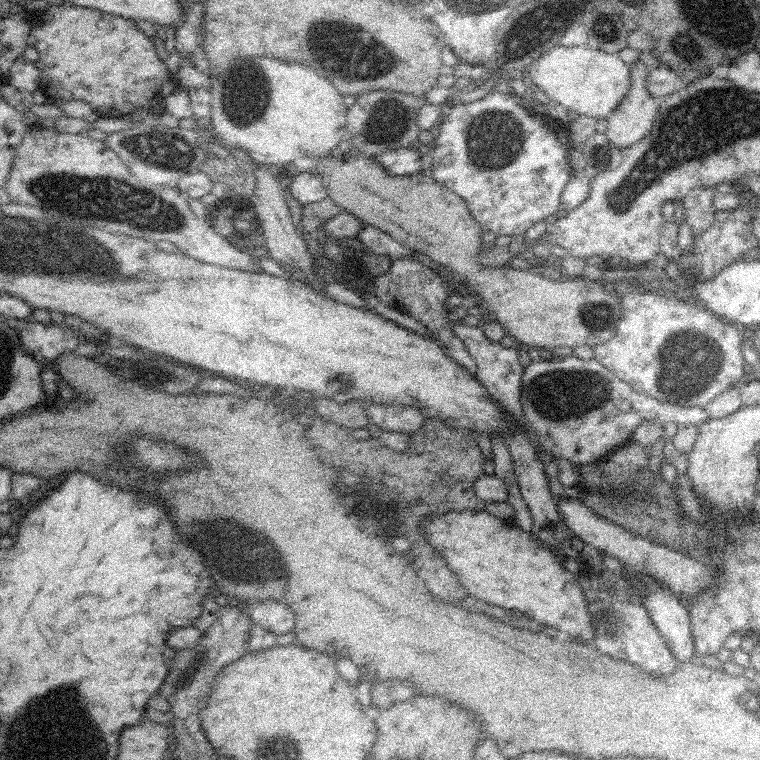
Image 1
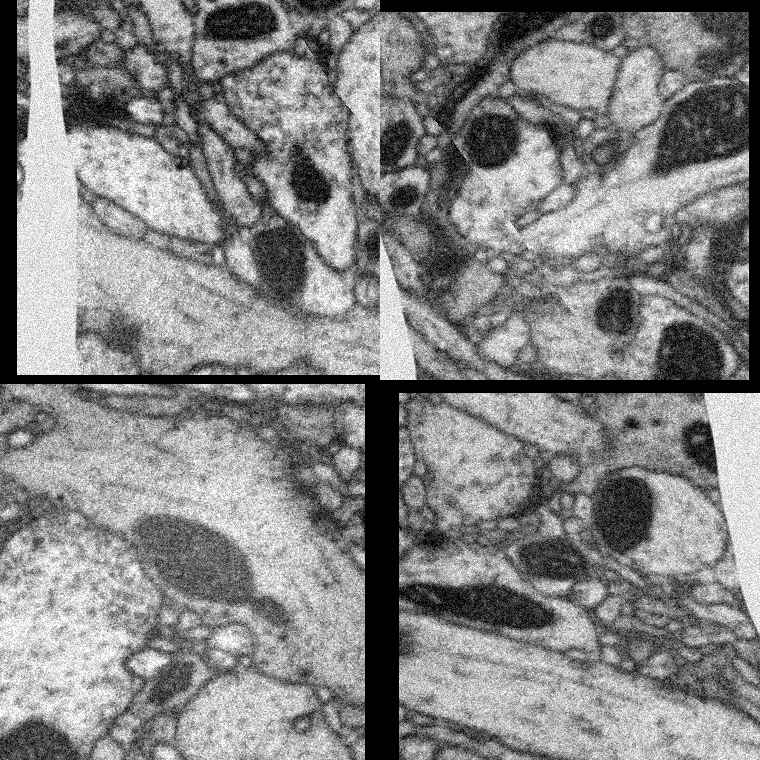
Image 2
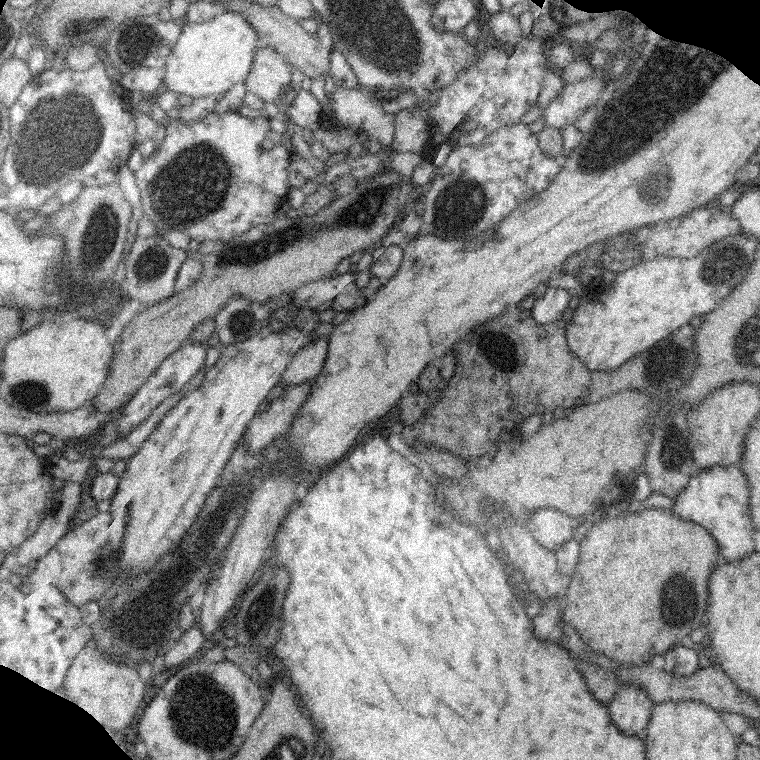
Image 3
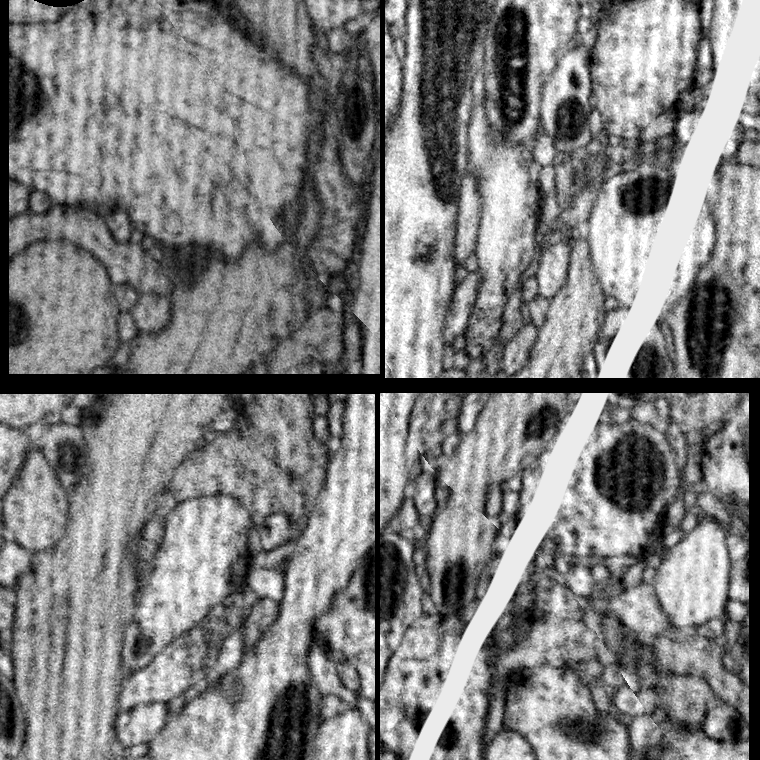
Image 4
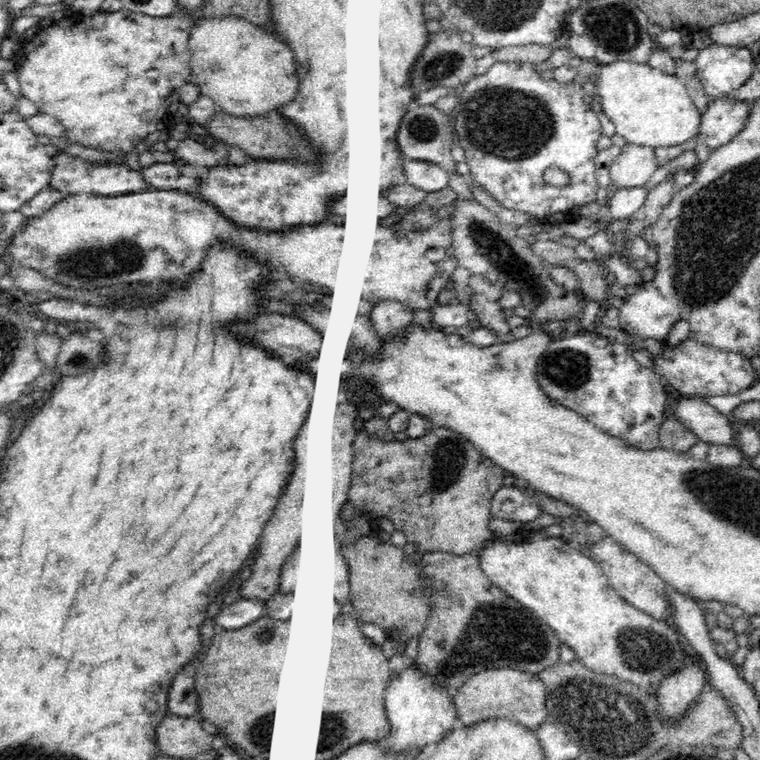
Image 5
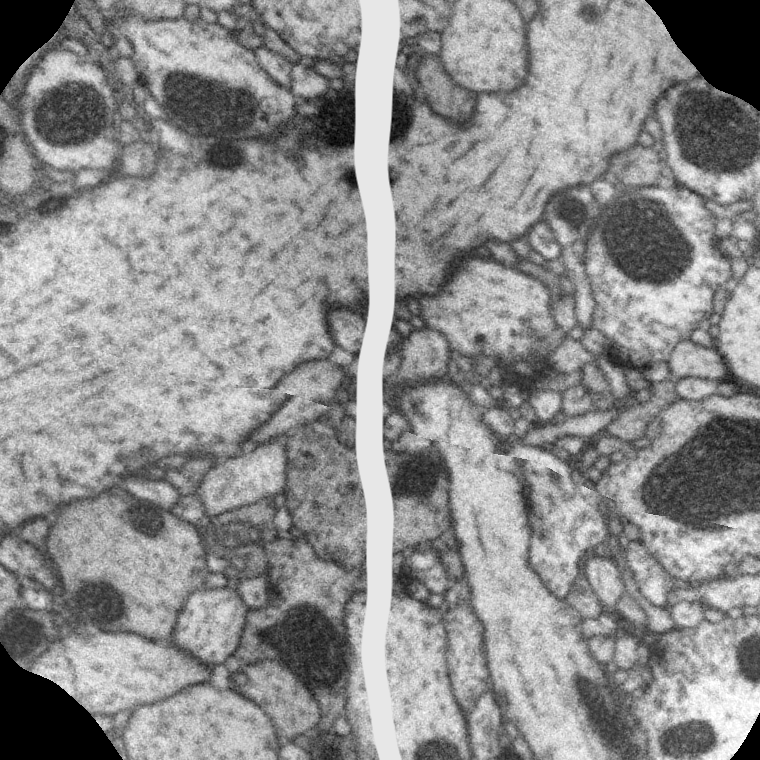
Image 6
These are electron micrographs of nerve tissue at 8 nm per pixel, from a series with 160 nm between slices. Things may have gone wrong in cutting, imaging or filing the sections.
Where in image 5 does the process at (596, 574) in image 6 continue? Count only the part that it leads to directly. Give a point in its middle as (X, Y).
(710, 425)

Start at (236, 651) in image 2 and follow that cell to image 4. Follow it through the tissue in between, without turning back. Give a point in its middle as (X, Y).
(151, 314)

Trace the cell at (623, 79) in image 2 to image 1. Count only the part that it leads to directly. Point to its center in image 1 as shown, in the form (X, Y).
(633, 120)

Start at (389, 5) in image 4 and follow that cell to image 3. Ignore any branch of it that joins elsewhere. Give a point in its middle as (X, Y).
(191, 641)

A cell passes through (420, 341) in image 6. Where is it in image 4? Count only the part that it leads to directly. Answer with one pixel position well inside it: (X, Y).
(462, 298)

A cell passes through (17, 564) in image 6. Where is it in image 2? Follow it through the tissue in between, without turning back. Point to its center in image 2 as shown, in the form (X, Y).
(109, 759)

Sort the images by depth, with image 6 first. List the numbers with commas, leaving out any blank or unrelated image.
6, 5, 3, 4, 1, 2

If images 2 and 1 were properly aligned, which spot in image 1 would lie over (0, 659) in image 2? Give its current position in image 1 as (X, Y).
(23, 642)

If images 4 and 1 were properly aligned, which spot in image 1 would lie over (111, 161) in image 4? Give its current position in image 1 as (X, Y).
(135, 632)

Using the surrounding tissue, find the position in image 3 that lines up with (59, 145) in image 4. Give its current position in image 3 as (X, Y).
(552, 739)

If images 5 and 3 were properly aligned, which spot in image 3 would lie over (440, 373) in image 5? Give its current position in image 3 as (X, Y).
(404, 318)

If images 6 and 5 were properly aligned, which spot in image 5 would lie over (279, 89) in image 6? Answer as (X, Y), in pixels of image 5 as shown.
(135, 196)

